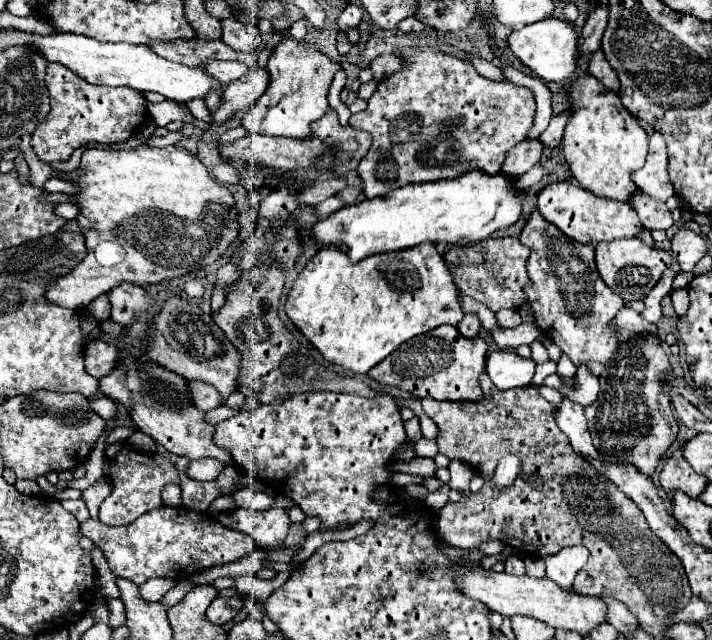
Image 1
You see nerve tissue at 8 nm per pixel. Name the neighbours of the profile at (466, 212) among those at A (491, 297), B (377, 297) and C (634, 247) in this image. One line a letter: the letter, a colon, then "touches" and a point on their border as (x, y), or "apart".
A: touches (472, 244)
B: touches (375, 253)
C: apart

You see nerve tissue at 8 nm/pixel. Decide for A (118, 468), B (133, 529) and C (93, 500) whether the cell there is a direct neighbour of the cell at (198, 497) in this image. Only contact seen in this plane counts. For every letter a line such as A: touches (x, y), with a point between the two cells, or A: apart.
A: touches (177, 474)
B: touches (193, 509)
C: apart

